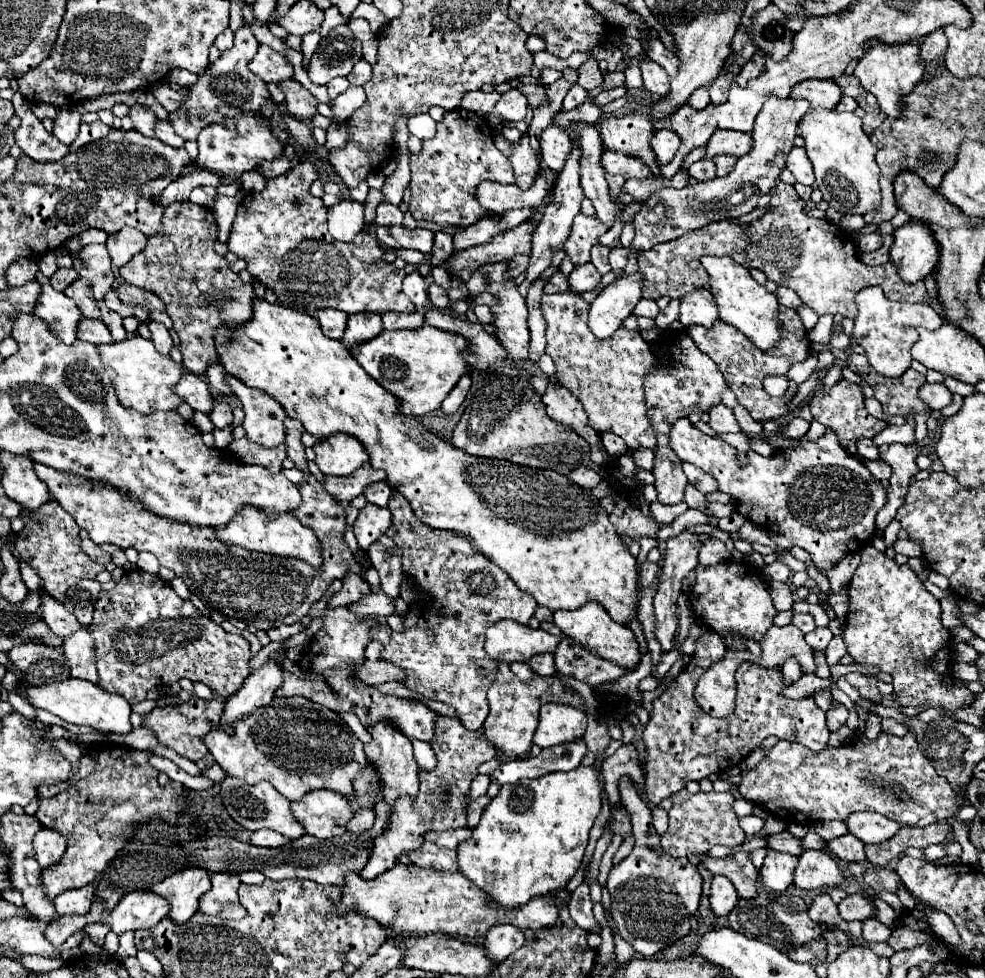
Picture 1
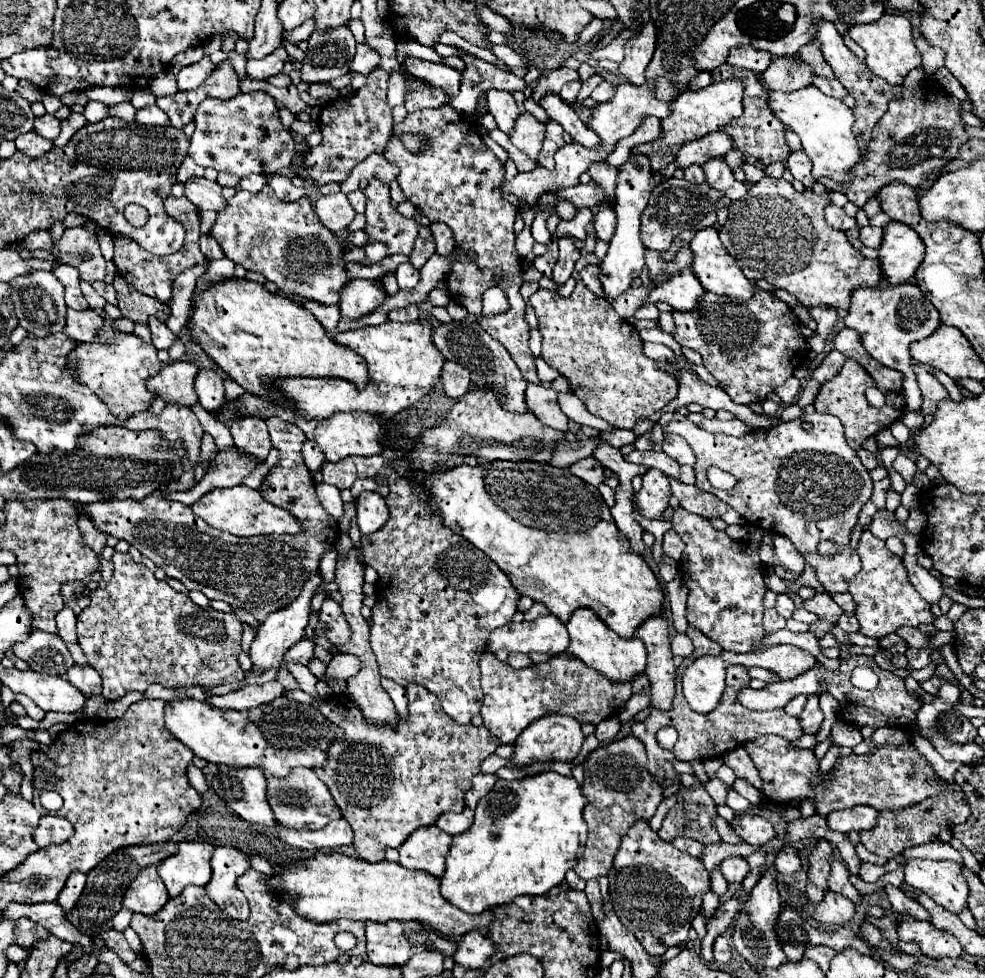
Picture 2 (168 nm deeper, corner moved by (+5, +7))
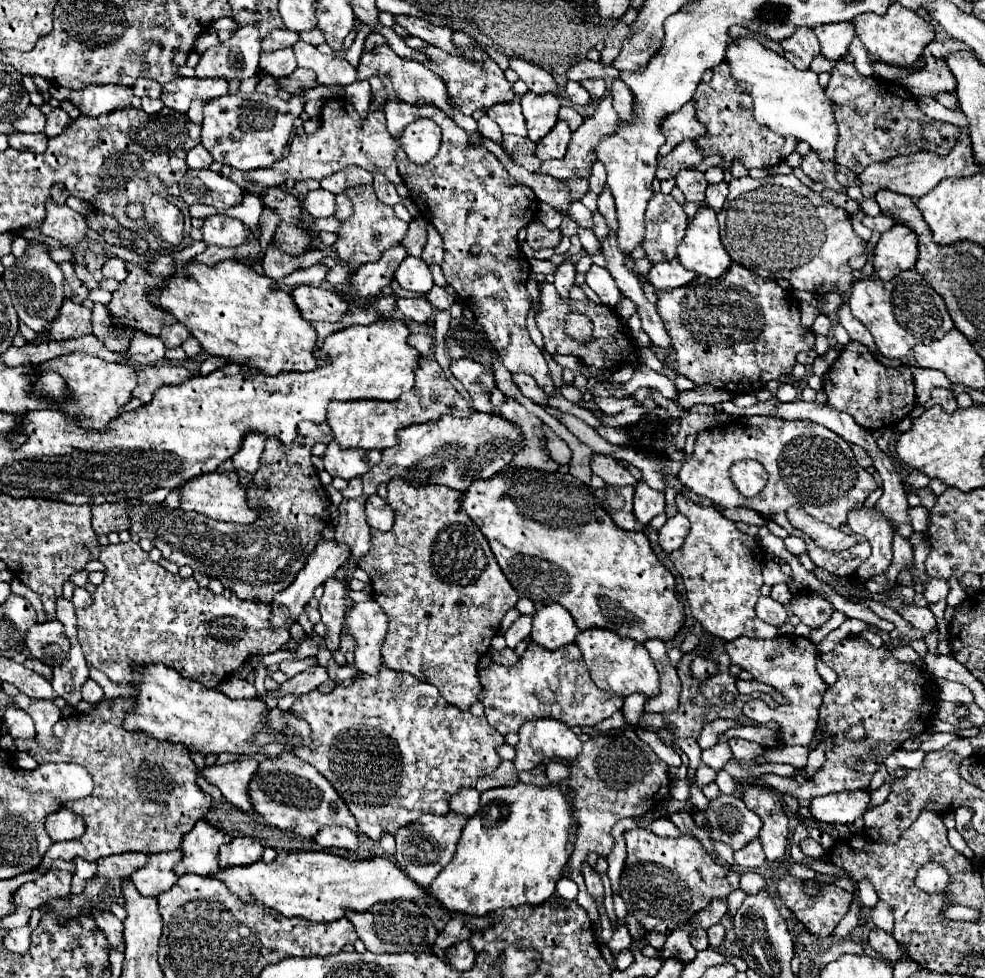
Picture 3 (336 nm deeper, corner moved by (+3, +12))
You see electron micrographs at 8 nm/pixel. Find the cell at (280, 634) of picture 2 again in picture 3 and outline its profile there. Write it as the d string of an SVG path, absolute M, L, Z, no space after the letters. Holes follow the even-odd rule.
M320 540L314 548L314 552L310 554L306 566L298 572L296 580L286 588L282 590L280 594L274 596L274 626L282 624L282 622L288 622L288 618L298 618L302 612L304 612L304 606L306 602L312 598L316 586L322 586L326 582L326 578L334 576L338 568L344 566L344 562L350 558L350 548L344 546L344 544L338 544L336 540Z

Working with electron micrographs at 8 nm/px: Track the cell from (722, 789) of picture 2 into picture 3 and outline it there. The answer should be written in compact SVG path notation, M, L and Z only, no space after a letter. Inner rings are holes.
M706 764L698 766L698 770L696 770L696 784L698 784L698 788L714 782L714 778L716 778L716 770L714 768L710 768Z

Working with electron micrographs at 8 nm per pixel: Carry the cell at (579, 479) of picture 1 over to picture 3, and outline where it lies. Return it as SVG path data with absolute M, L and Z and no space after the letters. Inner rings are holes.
M594 454L592 472L602 476L602 480L608 484L616 484L616 486L636 486L638 484L638 480L610 456Z

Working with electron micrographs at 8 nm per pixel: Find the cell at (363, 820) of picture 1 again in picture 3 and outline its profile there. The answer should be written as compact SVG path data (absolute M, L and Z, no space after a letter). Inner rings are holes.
M326 826L326 830L320 830L314 838L314 842L324 848L324 850L330 850L330 848L344 848L348 852L356 852L358 850L358 838L352 830L346 830L342 826Z

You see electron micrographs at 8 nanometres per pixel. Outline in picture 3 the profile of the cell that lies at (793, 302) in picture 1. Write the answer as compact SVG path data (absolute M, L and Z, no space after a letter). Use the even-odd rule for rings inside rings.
M820 314L816 320L814 320L814 324L812 324L812 330L816 332L816 334L820 334L820 336L830 336L830 328L832 328L832 322L830 322L830 318L828 316L824 316L824 314Z

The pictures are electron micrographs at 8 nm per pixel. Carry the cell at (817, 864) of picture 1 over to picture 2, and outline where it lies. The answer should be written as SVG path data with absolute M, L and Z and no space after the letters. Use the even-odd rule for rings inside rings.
M782 847L780 855L776 857L774 861L776 869L784 875L792 875L792 873L798 873L802 869L802 861L800 861L800 853L798 849L794 847Z

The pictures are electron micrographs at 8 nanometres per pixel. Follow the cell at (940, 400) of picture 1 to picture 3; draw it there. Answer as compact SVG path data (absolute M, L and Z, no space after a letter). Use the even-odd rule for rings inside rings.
M934 388L932 390L932 398L924 404L924 408L932 408L932 406L942 406L944 412L956 412L958 410L958 404L956 404L956 398L950 390L946 388Z

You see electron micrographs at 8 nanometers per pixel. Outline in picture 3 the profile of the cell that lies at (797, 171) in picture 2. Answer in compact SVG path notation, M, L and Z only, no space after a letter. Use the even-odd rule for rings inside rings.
M810 152L804 156L802 166L804 174L808 174L814 182L822 182L826 188L834 189L836 192L846 192L846 189L836 180L838 166L834 160L820 160L816 152Z

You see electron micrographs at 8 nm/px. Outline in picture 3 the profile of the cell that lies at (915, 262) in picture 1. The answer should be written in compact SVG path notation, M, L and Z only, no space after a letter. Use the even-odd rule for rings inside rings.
M894 224L886 234L880 236L874 248L874 274L880 280L890 280L900 272L914 268L918 258L918 238L902 224Z

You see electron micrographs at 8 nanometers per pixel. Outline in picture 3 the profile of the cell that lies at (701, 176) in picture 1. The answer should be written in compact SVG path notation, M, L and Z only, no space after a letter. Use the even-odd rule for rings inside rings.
M680 170L676 176L676 186L684 192L688 202L702 202L704 200L704 190L708 186L706 178L698 170Z

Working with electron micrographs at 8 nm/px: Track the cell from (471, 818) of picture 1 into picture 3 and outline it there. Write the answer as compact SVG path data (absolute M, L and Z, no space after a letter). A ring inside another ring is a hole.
M502 762L496 770L494 770L494 774L490 774L490 776L482 776L482 778L478 778L478 784L476 784L476 790L478 792L484 792L484 790L488 790L488 788L500 788L500 786L514 786L514 784L518 784L520 780L518 780L518 770L514 768L514 762Z

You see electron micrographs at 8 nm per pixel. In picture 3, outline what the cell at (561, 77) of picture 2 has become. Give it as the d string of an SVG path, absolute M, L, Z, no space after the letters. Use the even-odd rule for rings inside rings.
M582 60L576 66L572 66L572 70L568 72L568 80L580 82L586 78L602 78L602 80L614 80L618 78L620 72L614 66L604 66L602 62L590 62L590 60Z

